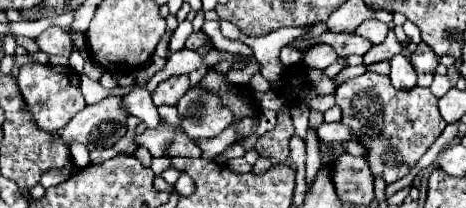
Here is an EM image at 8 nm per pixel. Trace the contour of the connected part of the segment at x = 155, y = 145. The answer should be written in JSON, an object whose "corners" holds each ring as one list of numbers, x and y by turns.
{"corners":[[159,124,155,130,147,128,145,134,135,136,139,146,145,146,153,156,163,156,165,148,173,140,173,128,169,124]]}

